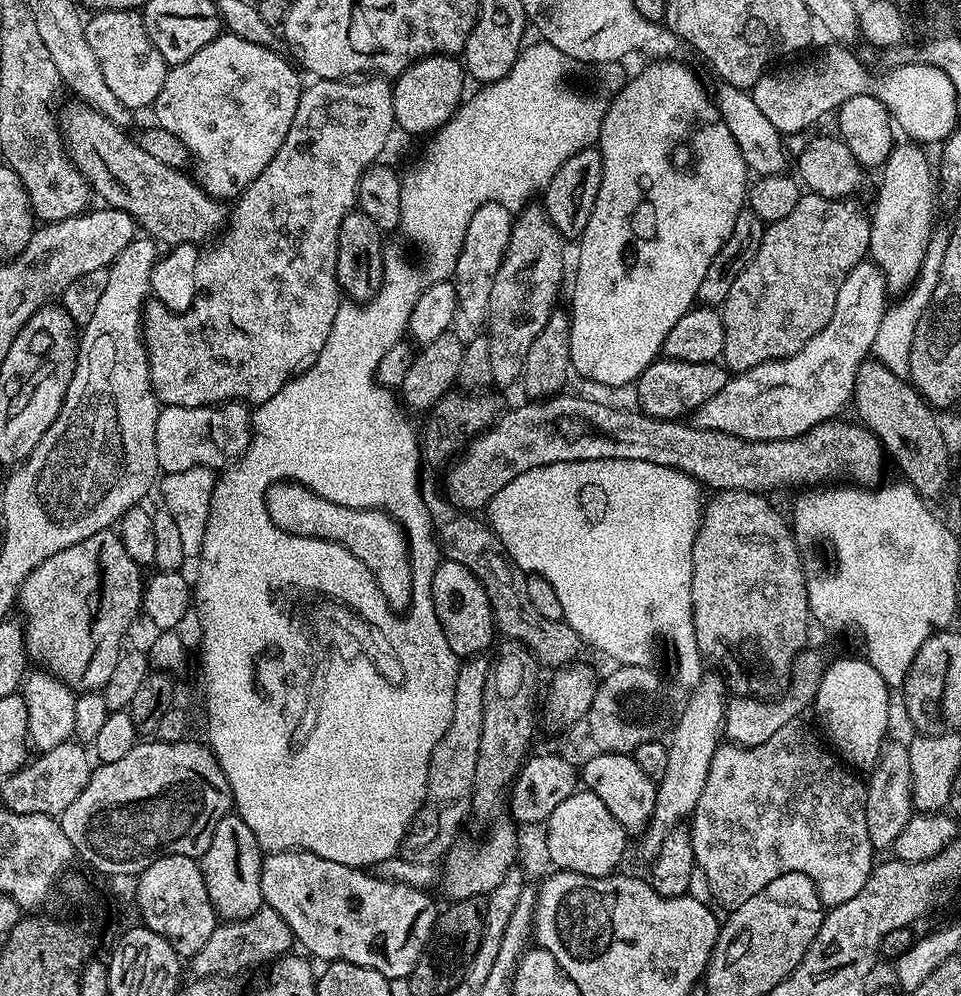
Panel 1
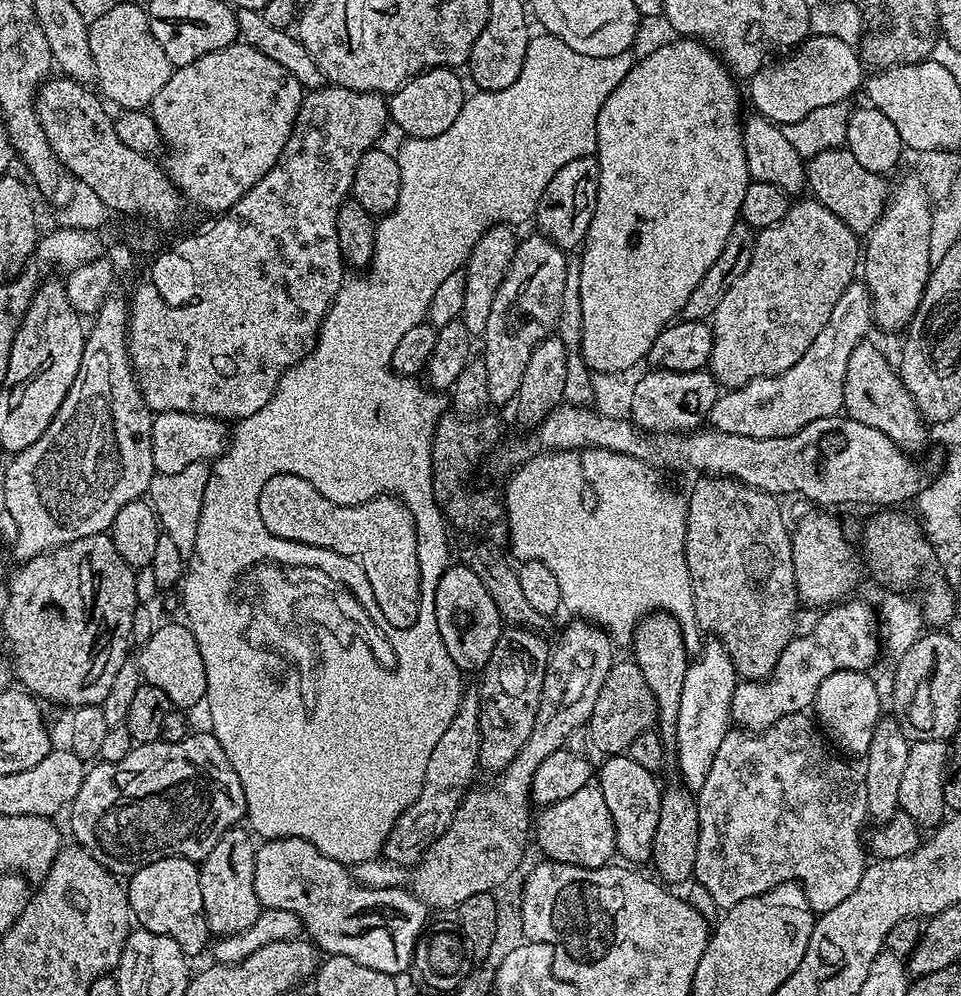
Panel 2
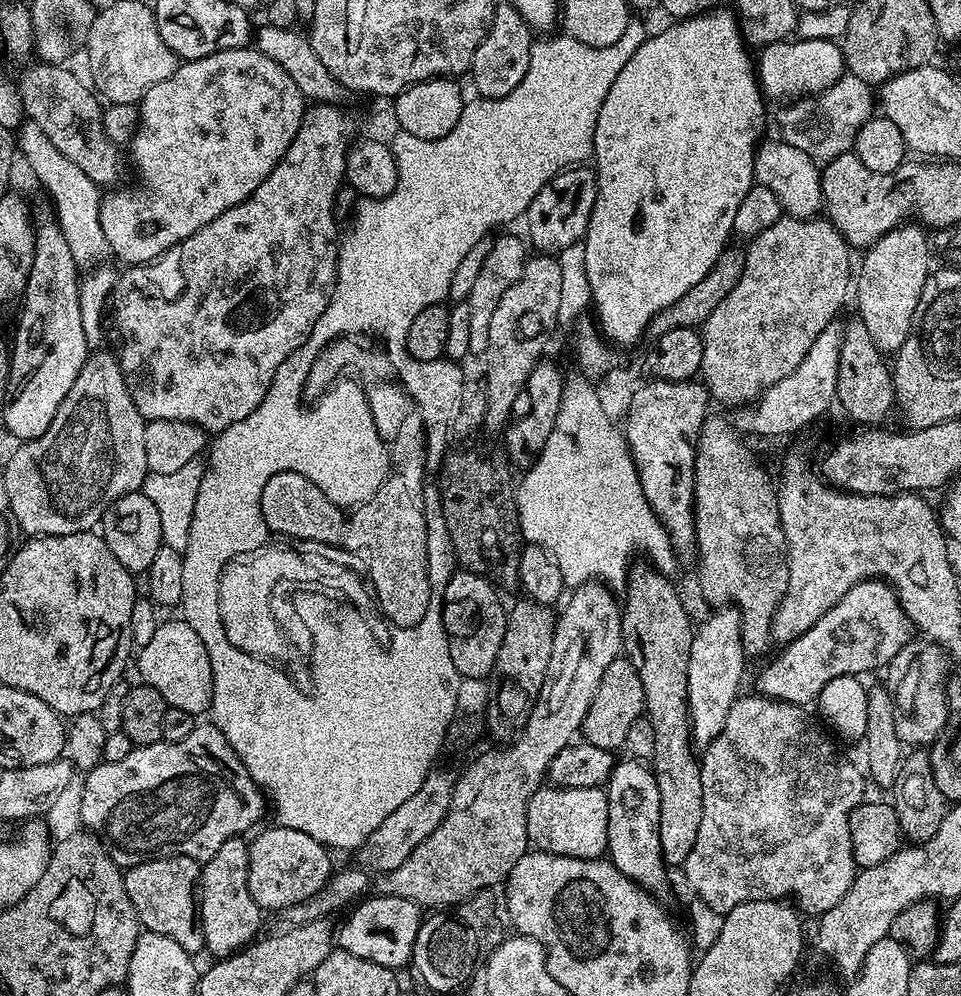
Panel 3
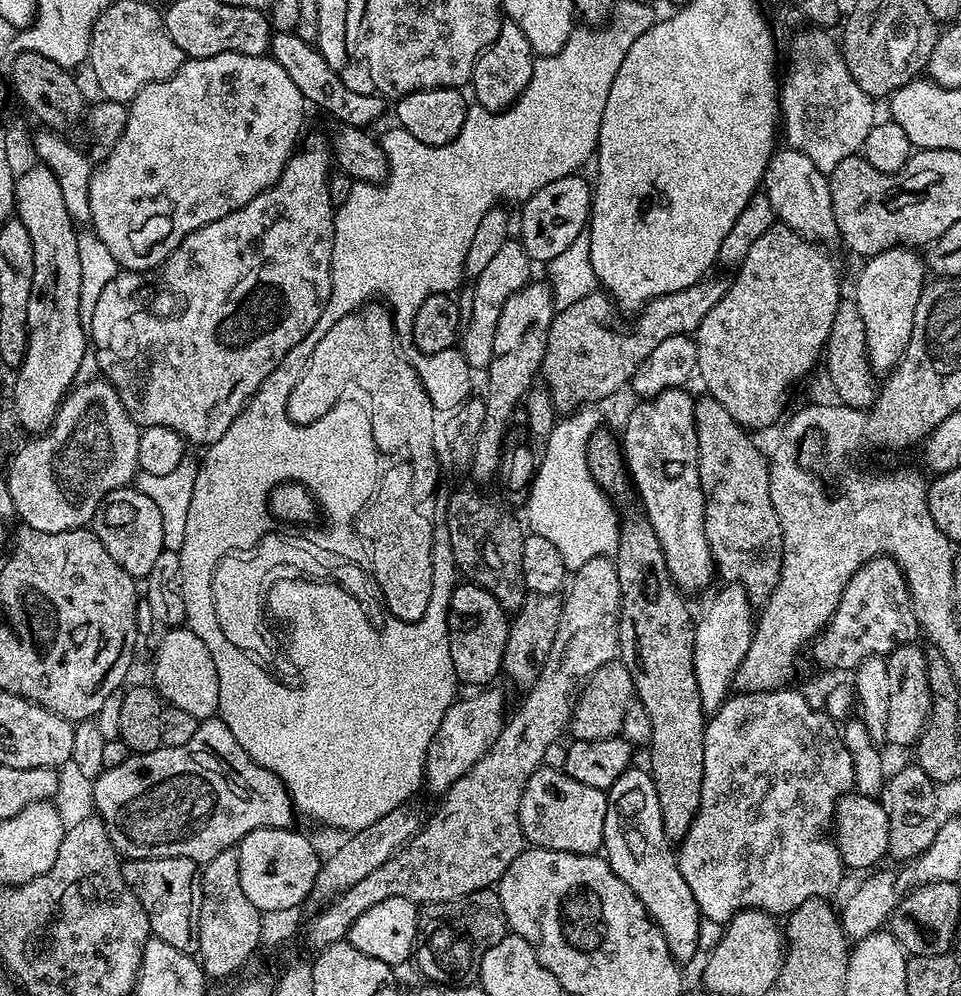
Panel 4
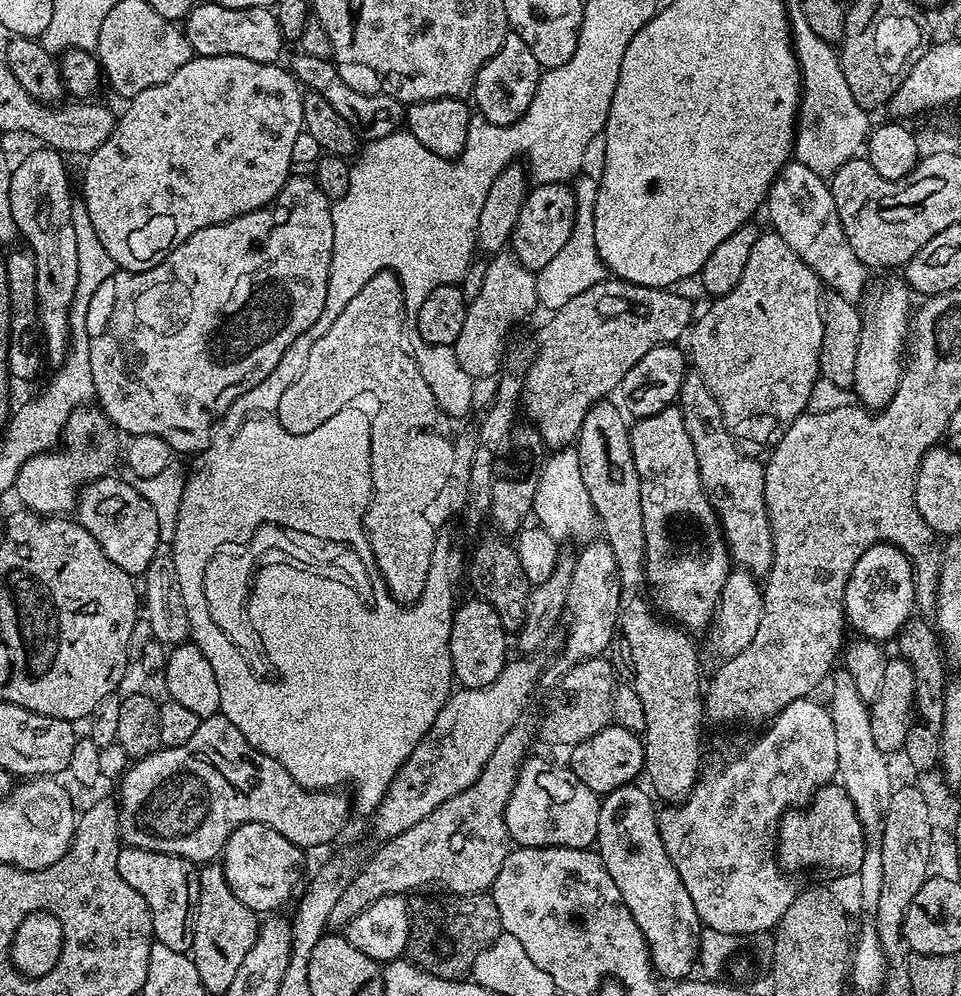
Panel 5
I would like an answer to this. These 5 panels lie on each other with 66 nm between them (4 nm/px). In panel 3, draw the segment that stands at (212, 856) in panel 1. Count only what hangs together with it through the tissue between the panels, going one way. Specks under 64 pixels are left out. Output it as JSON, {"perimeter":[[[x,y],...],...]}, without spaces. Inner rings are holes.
{"perimeter":[[[235,836],[226,842],[222,842],[222,846],[214,854],[214,858],[203,861],[200,869],[200,879],[198,881],[198,907],[200,910],[200,925],[202,926],[202,934],[204,935],[204,947],[210,953],[213,952],[213,957],[223,958],[231,956],[233,952],[239,952],[242,948],[247,948],[257,939],[258,933],[256,931],[260,928],[260,916],[262,916],[262,909],[254,902],[254,898],[250,894],[250,886],[248,885],[248,846],[247,839]]]}

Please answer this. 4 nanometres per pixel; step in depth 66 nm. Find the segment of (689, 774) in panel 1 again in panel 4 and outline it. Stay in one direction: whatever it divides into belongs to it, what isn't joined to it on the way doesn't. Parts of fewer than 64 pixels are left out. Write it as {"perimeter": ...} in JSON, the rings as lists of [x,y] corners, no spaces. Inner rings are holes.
{"perimeter":[[[730,583],[723,587],[713,598],[712,605],[695,621],[694,678],[698,678],[698,694],[708,714],[719,713],[728,699],[738,666],[742,666],[742,658],[746,658],[746,650],[750,650],[754,631],[754,605],[745,594],[744,587]]]}

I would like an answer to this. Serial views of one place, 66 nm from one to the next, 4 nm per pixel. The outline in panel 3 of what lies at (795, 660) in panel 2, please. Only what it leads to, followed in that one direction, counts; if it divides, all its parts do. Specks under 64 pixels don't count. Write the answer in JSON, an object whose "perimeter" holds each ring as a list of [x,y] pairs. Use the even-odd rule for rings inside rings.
{"perimeter":[[[873,578],[858,582],[810,630],[779,649],[780,657],[772,660],[756,676],[755,691],[772,700],[781,700],[808,706],[819,697],[826,682],[843,676],[863,677],[863,672],[875,668],[887,669],[888,665],[914,638],[910,618],[900,605],[892,585],[887,580]]]}

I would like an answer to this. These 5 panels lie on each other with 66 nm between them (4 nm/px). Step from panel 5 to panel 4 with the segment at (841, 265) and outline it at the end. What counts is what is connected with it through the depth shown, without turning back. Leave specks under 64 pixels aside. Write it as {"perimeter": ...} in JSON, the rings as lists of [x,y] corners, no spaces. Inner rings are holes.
{"perimeter":[[[789,146],[777,149],[768,160],[762,186],[764,194],[770,198],[770,204],[776,211],[779,223],[808,240],[829,242],[828,240],[837,239],[834,206],[830,201],[827,175],[818,170],[805,154]]]}

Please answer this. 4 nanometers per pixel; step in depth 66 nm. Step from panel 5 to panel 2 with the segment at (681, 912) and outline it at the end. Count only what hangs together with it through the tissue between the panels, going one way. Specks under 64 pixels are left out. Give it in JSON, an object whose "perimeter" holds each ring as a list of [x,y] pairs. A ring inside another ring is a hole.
{"perimeter":[[[612,754],[605,760],[601,768],[599,765],[596,780],[614,818],[617,853],[624,856],[627,863],[647,863],[652,856],[658,814],[661,813],[661,785],[658,786],[655,773],[643,769],[626,754]]]}

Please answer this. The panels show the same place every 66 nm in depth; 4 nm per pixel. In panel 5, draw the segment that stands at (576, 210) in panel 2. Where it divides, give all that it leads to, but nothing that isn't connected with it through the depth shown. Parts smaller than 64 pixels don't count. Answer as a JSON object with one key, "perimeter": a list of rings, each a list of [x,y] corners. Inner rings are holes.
{"perimeter":[[[568,182],[558,184],[536,184],[529,191],[522,206],[522,214],[512,231],[510,251],[519,258],[522,266],[533,270],[542,269],[557,257],[558,250],[570,239],[575,222],[575,194]]]}

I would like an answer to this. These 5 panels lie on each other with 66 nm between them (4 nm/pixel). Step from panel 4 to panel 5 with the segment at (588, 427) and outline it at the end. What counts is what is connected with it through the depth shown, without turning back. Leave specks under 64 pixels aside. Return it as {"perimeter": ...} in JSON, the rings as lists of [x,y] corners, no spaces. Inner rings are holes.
{"perimeter":[[[569,446],[553,451],[551,455],[549,460],[547,457],[543,461],[539,475],[540,485],[536,491],[535,519],[540,519],[537,520],[539,527],[544,528],[559,542],[587,541],[593,535],[591,532],[597,531],[598,517],[590,500],[590,494],[586,492],[586,482],[582,482],[582,470],[576,449]]]}

